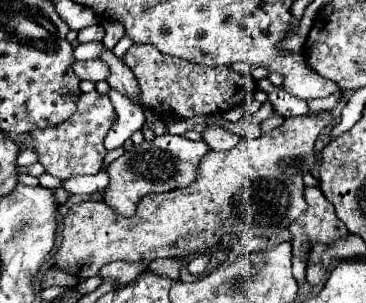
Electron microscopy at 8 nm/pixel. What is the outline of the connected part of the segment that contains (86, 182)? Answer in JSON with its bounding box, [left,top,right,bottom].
[63,168,109,196]

